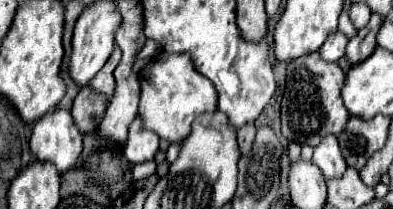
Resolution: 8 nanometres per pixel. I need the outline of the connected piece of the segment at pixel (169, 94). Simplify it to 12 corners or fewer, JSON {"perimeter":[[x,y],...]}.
{"perimeter":[[186,53],[140,71],[138,115],[168,143],[216,111],[216,89]]}

